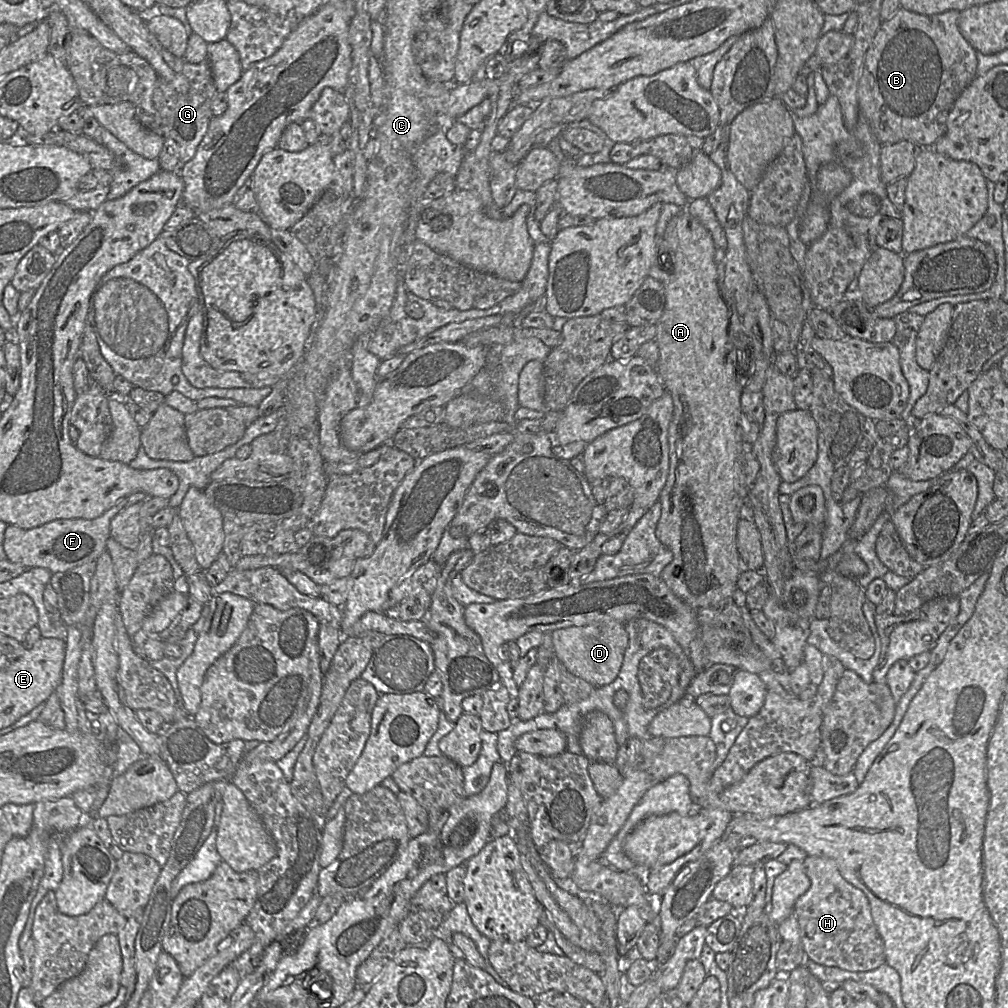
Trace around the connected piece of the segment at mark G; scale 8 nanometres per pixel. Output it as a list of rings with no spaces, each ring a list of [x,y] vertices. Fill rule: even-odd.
[[[183,58],[179,59],[183,61],[181,73],[188,81],[188,92],[186,94],[178,93],[168,83],[157,76],[157,82],[153,93],[155,106],[159,110],[160,116],[162,116],[162,118],[167,122],[168,126],[168,132],[165,132],[164,134],[163,147],[157,160],[160,163],[161,170],[174,173],[180,173],[184,165],[194,157],[197,147],[206,134],[210,121],[214,117],[211,110],[211,104],[215,94],[217,93],[211,67],[207,60],[198,64],[192,64],[184,61]]]

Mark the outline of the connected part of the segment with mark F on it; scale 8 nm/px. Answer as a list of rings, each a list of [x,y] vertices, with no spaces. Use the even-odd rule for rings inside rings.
[[[124,497],[101,516],[92,520],[57,519],[31,529],[8,525],[4,532],[3,541],[6,559],[26,568],[41,567],[52,573],[64,572],[84,563],[96,561],[106,549],[105,545],[110,536],[112,519],[122,509],[131,505],[128,497]]]

